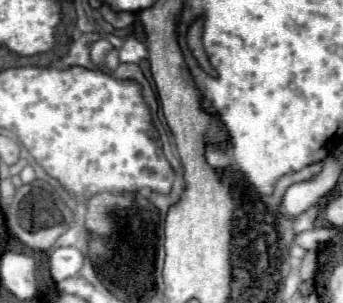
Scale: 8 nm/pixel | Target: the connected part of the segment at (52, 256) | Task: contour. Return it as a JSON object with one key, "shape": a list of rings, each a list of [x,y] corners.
{"shape":[[[58,248],[48,254],[50,276],[54,282],[62,282],[70,276],[76,276],[84,262],[84,250],[80,248]]]}

